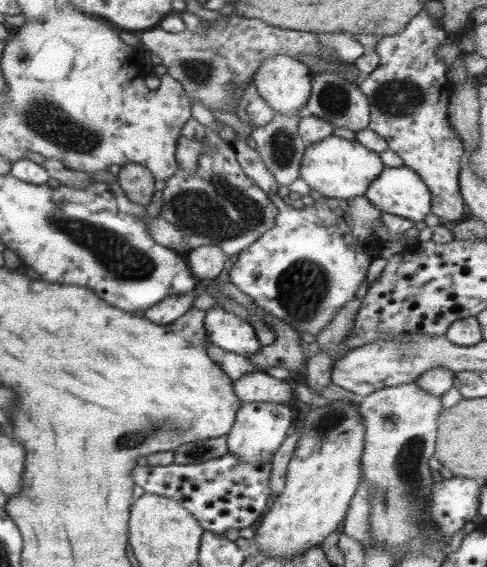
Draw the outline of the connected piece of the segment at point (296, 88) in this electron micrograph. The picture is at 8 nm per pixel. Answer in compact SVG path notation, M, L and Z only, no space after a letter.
M276 54L264 58L259 63L252 74L252 80L258 96L265 100L274 114L301 115L309 96L311 75L310 70L297 59L284 54Z

